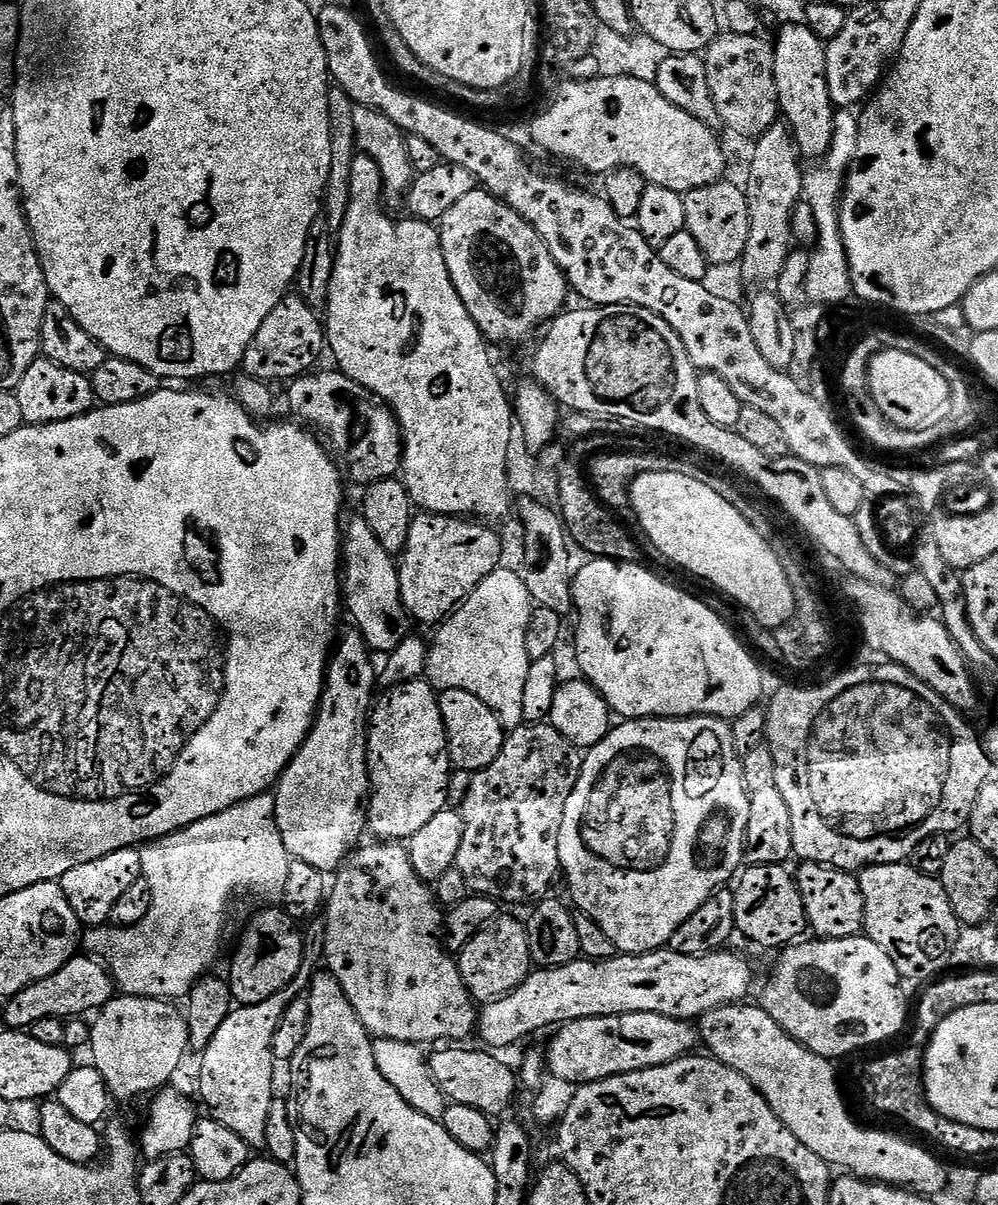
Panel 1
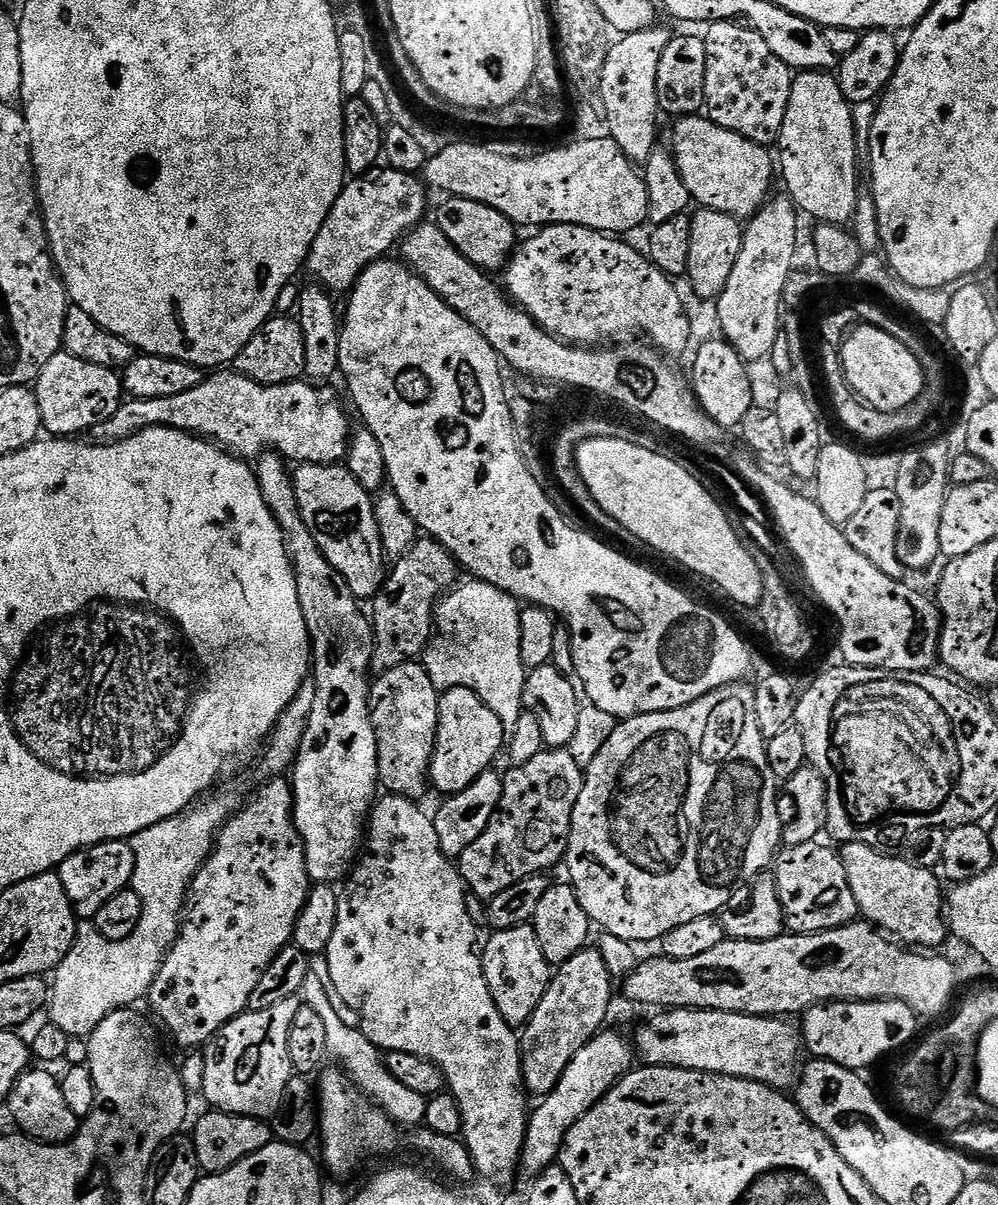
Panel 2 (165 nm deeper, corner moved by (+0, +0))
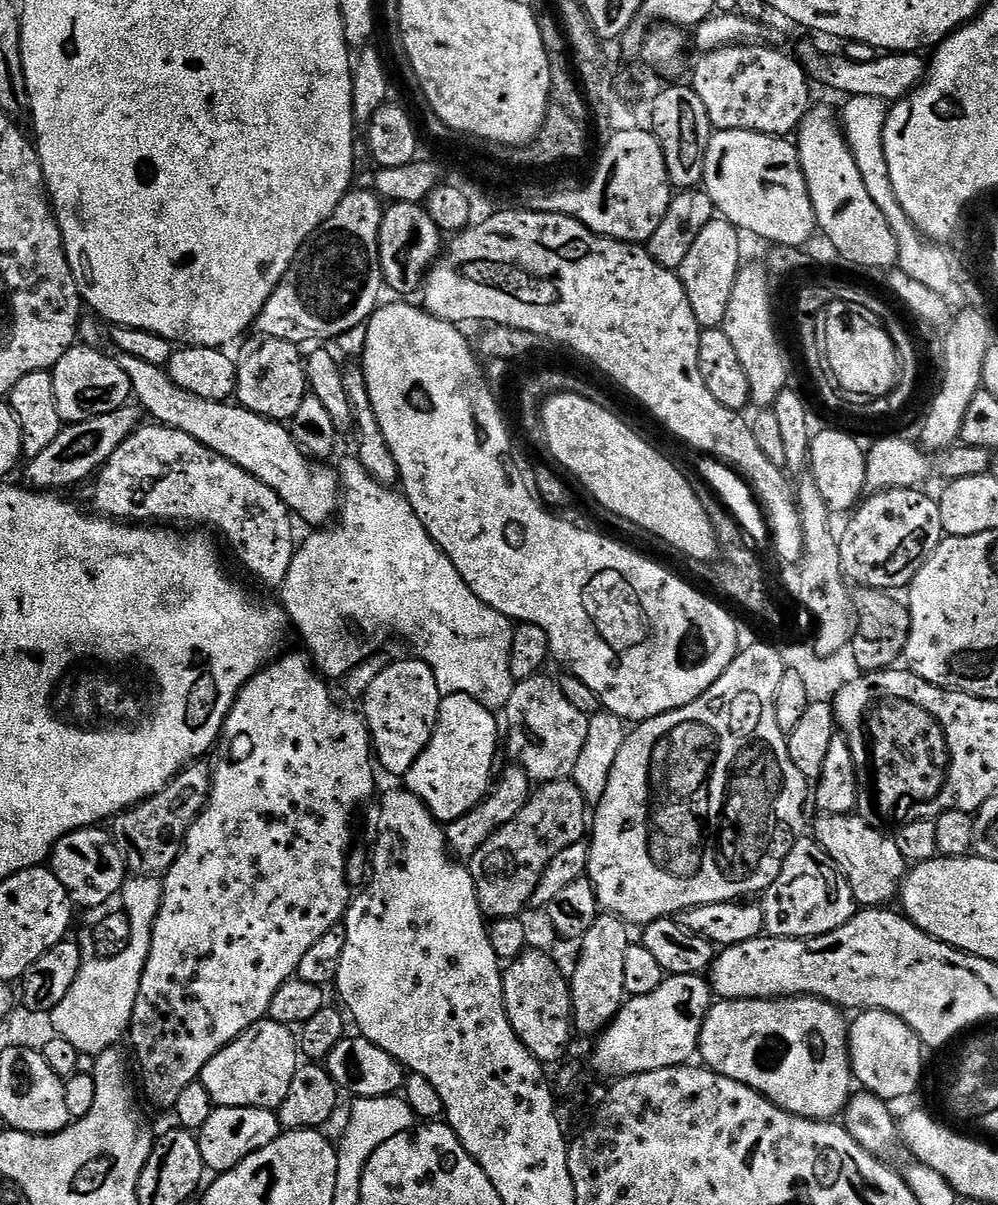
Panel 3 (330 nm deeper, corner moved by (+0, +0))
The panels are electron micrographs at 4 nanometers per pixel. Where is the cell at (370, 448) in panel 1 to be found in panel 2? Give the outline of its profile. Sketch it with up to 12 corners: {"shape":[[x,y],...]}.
{"shape":[[235,370],[170,398],[125,399],[92,428],[119,442],[191,432],[241,458],[339,464],[339,394]]}

